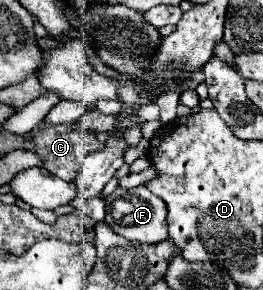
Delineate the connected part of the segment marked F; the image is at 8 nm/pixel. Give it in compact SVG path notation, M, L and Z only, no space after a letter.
M144 186L132 188L122 192L122 188L116 188L106 198L106 224L126 240L136 240L142 244L158 244L168 238L168 226L166 226L166 208L164 200L154 196L152 192L146 192Z

